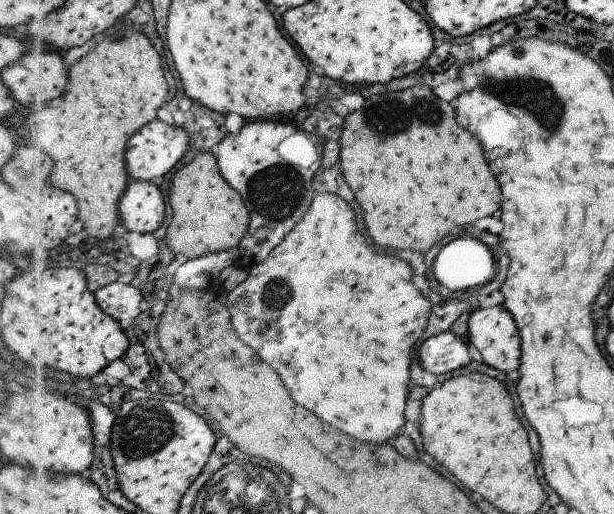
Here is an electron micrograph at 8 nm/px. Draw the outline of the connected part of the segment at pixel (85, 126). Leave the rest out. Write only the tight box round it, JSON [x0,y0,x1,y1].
[18,28,170,239]

